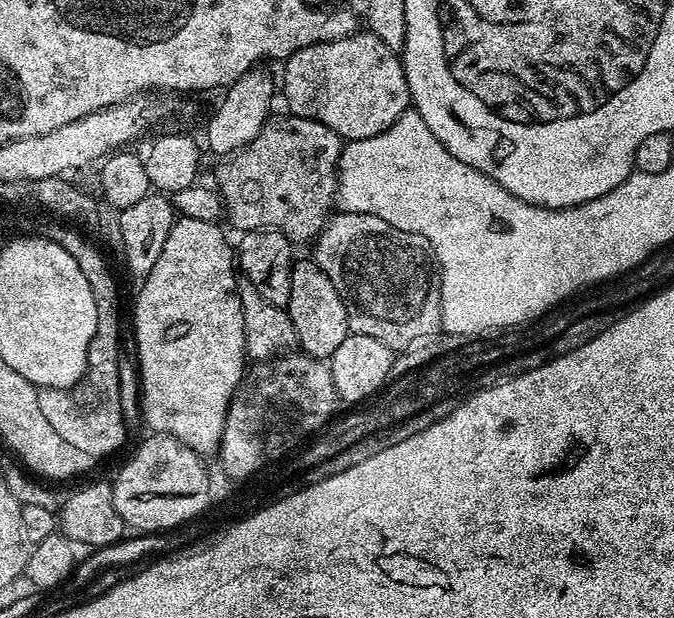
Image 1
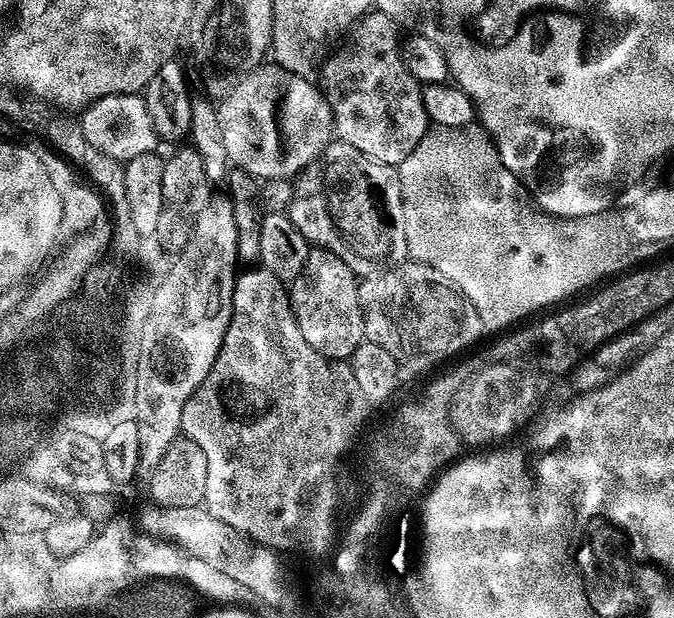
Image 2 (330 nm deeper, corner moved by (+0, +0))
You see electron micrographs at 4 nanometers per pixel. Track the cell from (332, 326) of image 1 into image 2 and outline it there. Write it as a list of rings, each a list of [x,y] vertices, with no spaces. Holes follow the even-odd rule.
[[[313,247],[306,258],[306,266],[302,266],[302,274],[290,281],[292,313],[298,322],[298,330],[302,330],[302,338],[306,338],[306,342],[310,342],[310,346],[328,360],[347,361],[365,341],[358,276],[352,273],[351,266],[344,260],[347,259],[341,253]]]

